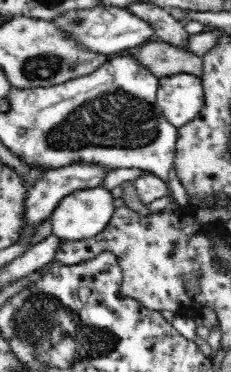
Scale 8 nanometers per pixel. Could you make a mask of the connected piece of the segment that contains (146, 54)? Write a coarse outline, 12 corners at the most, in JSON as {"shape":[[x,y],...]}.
{"shape":[[163,41],[146,42],[131,58],[148,73],[200,76],[203,58]]}

